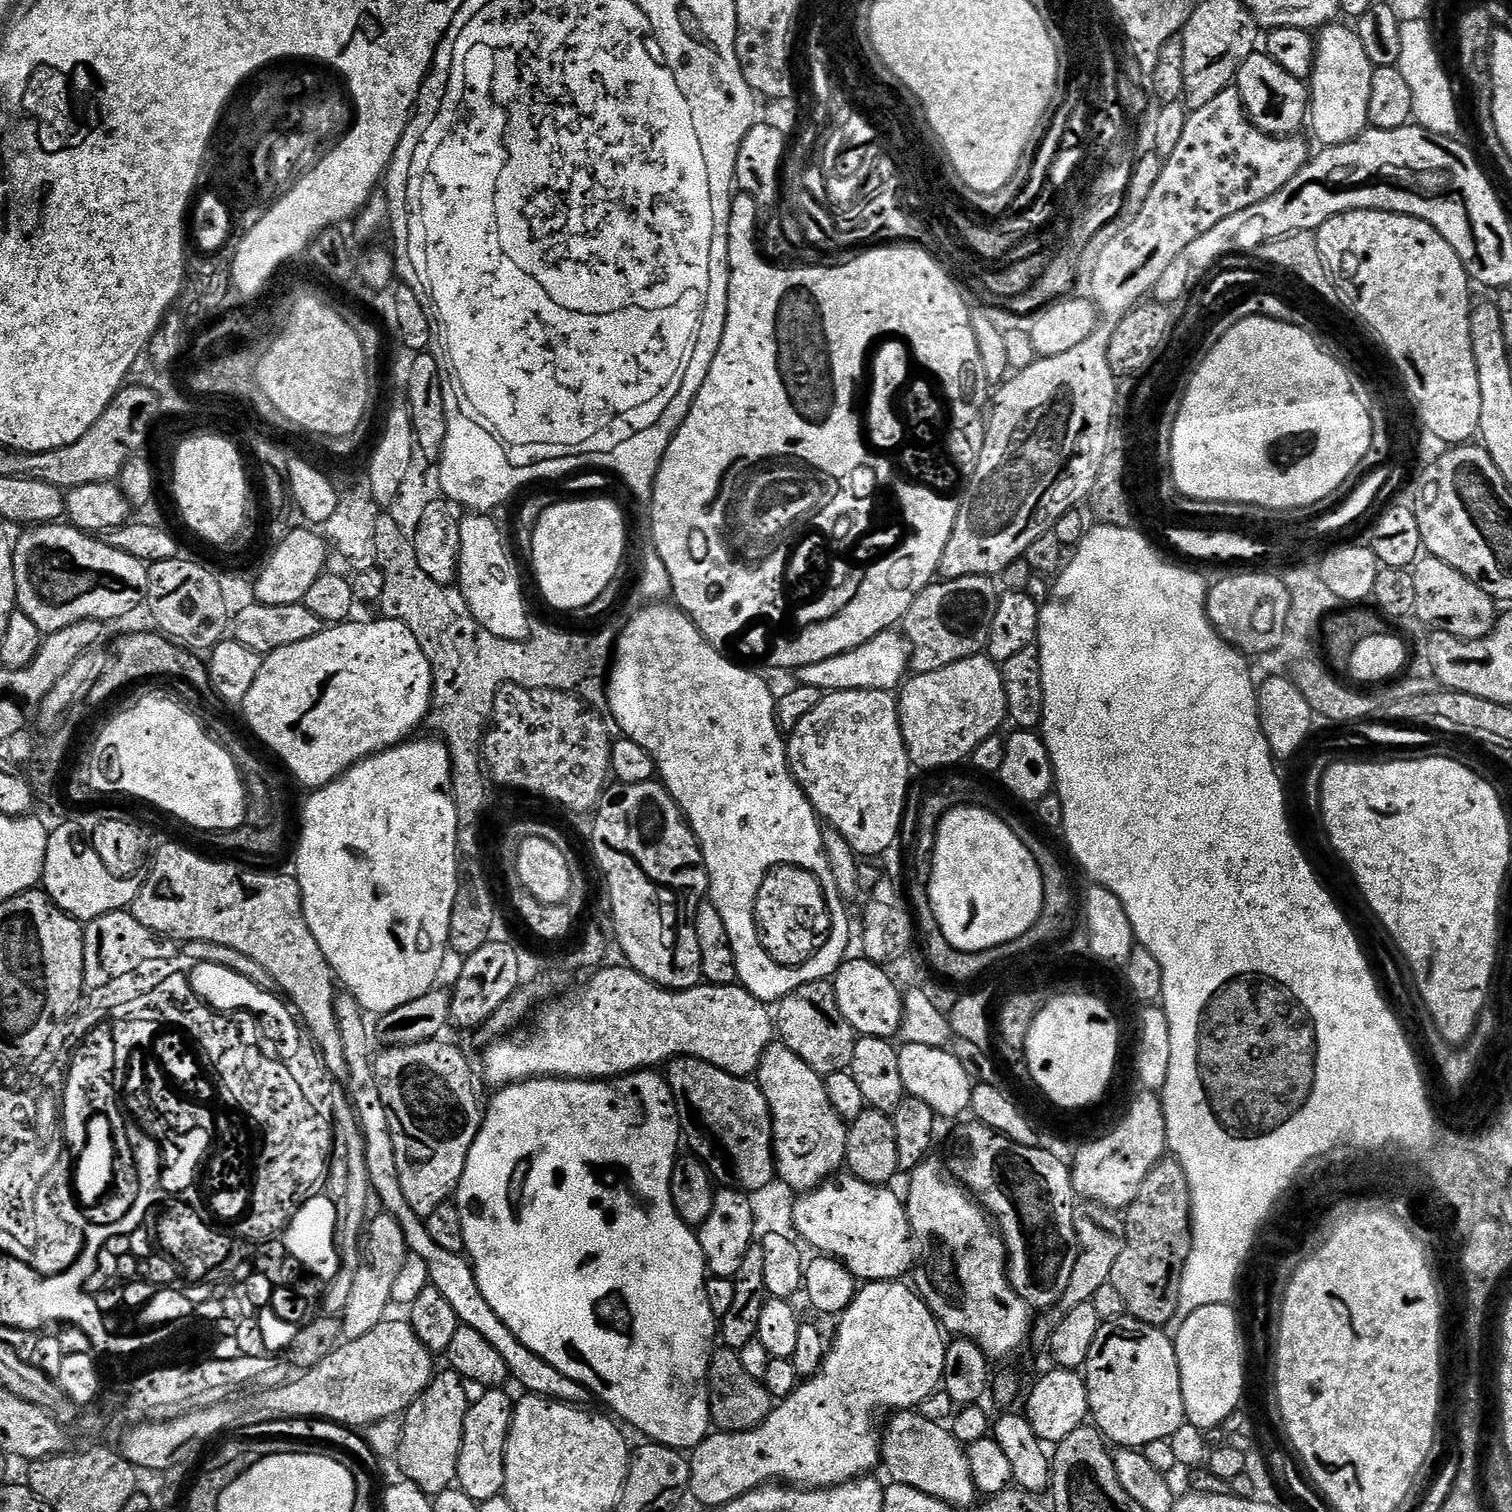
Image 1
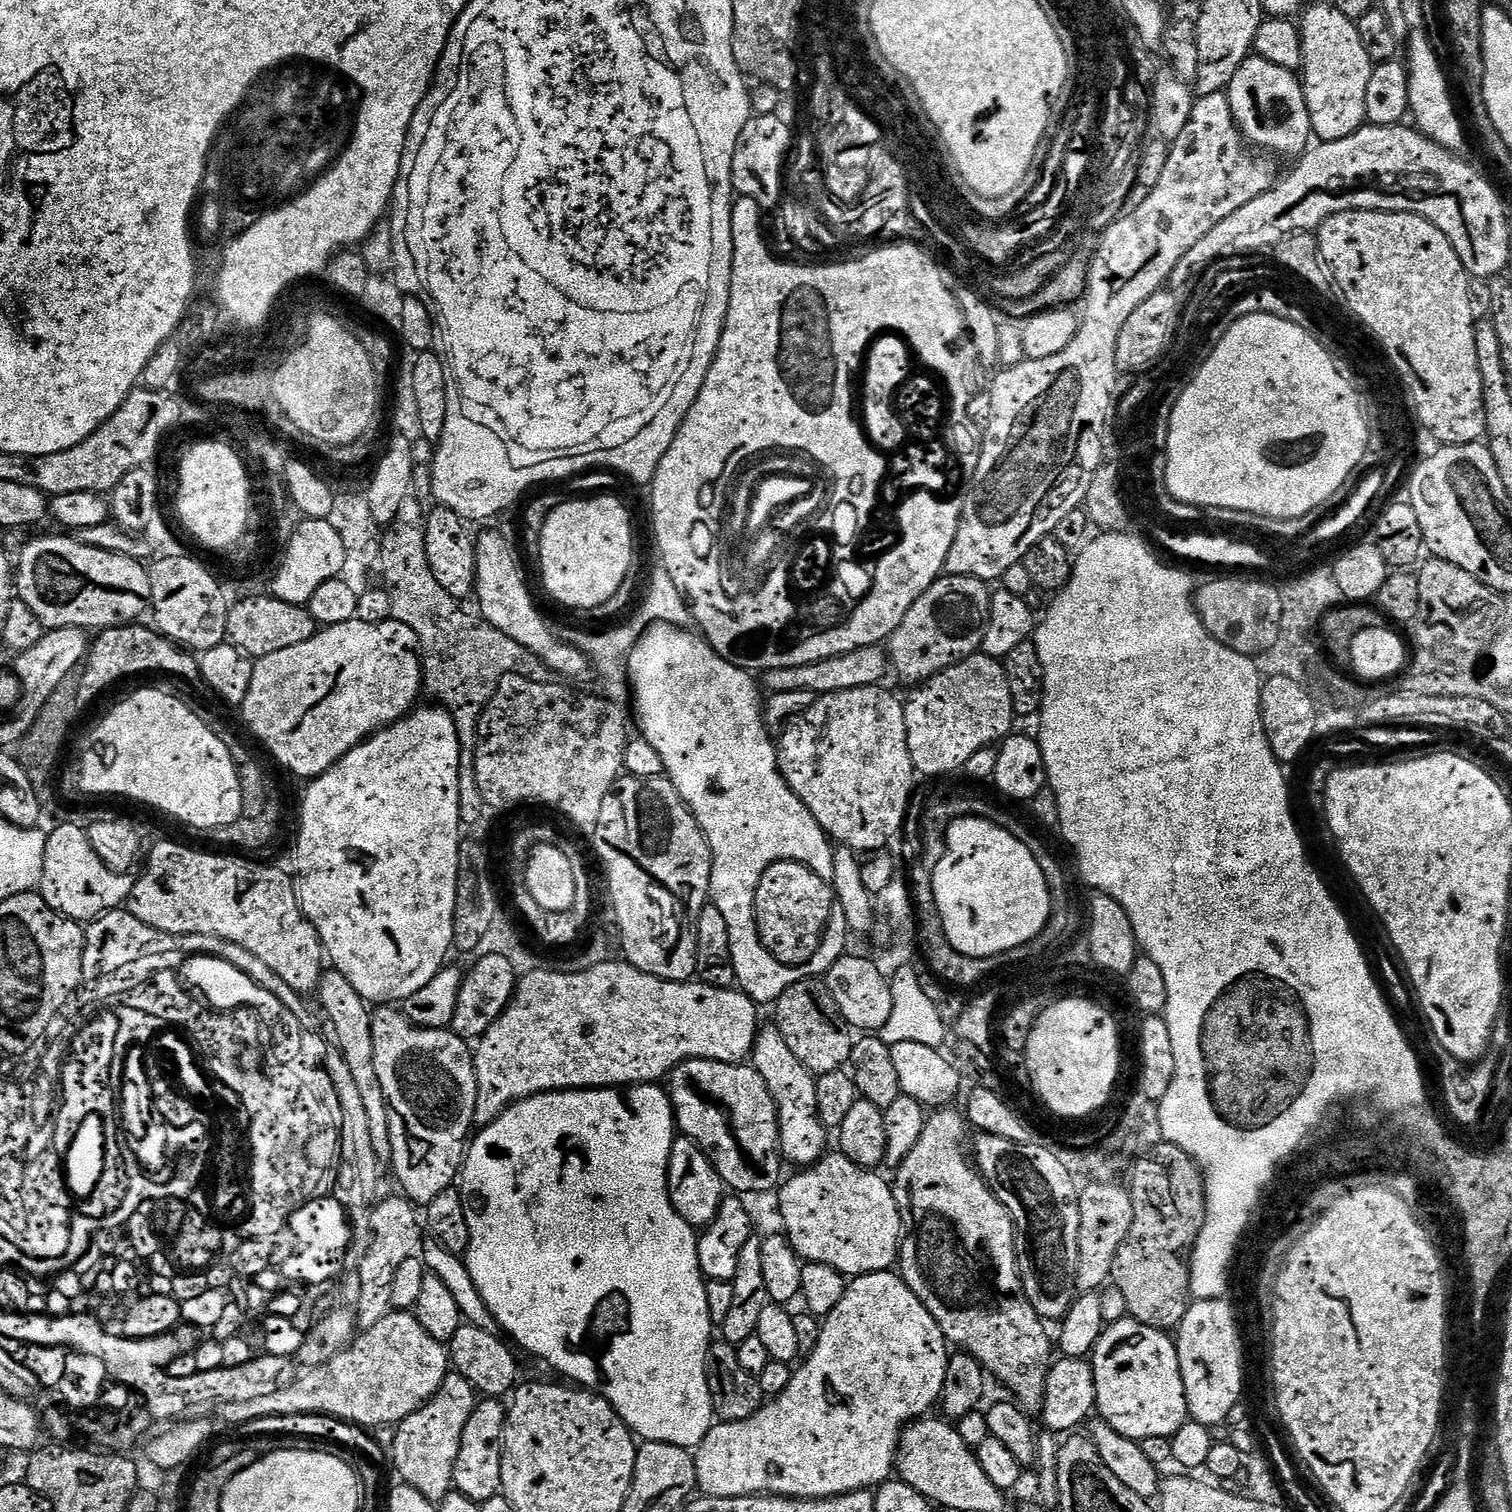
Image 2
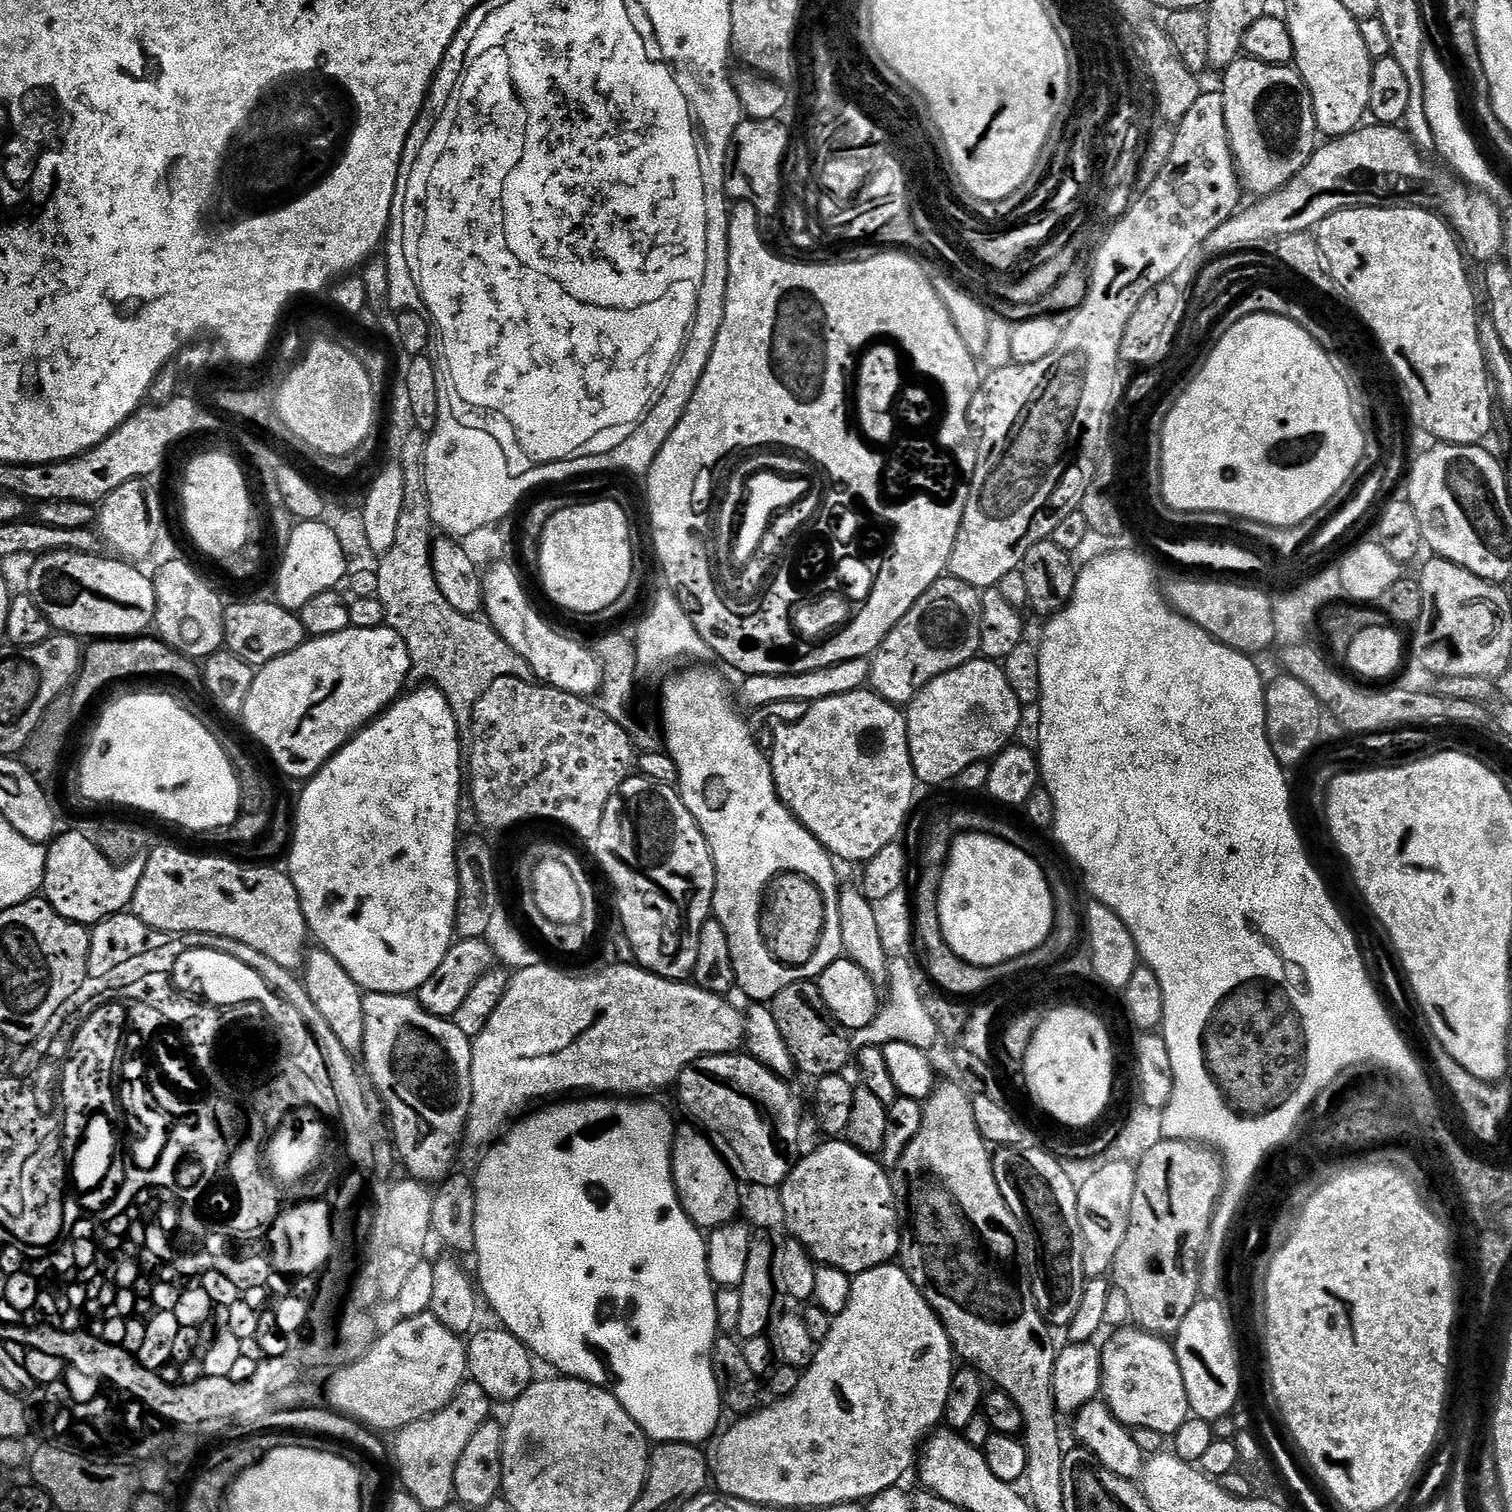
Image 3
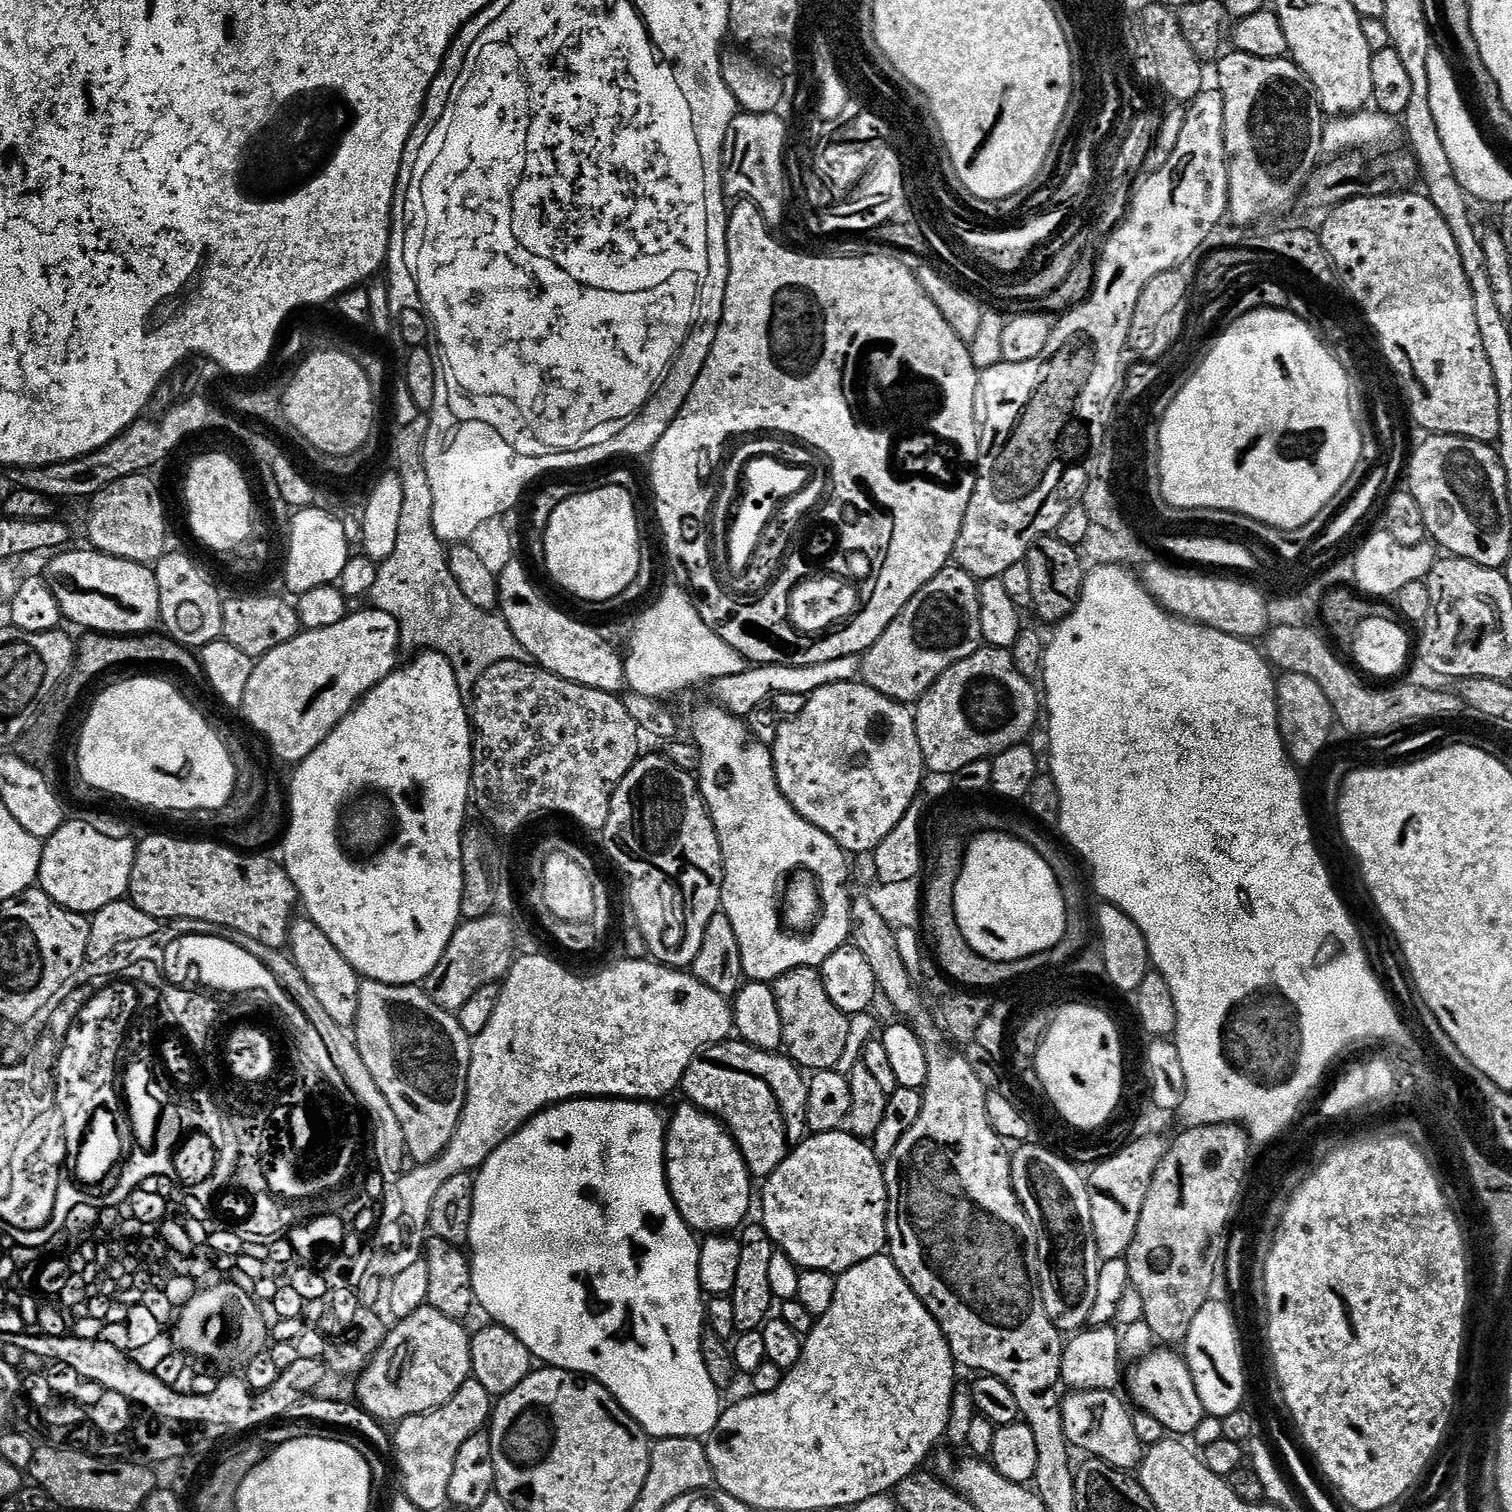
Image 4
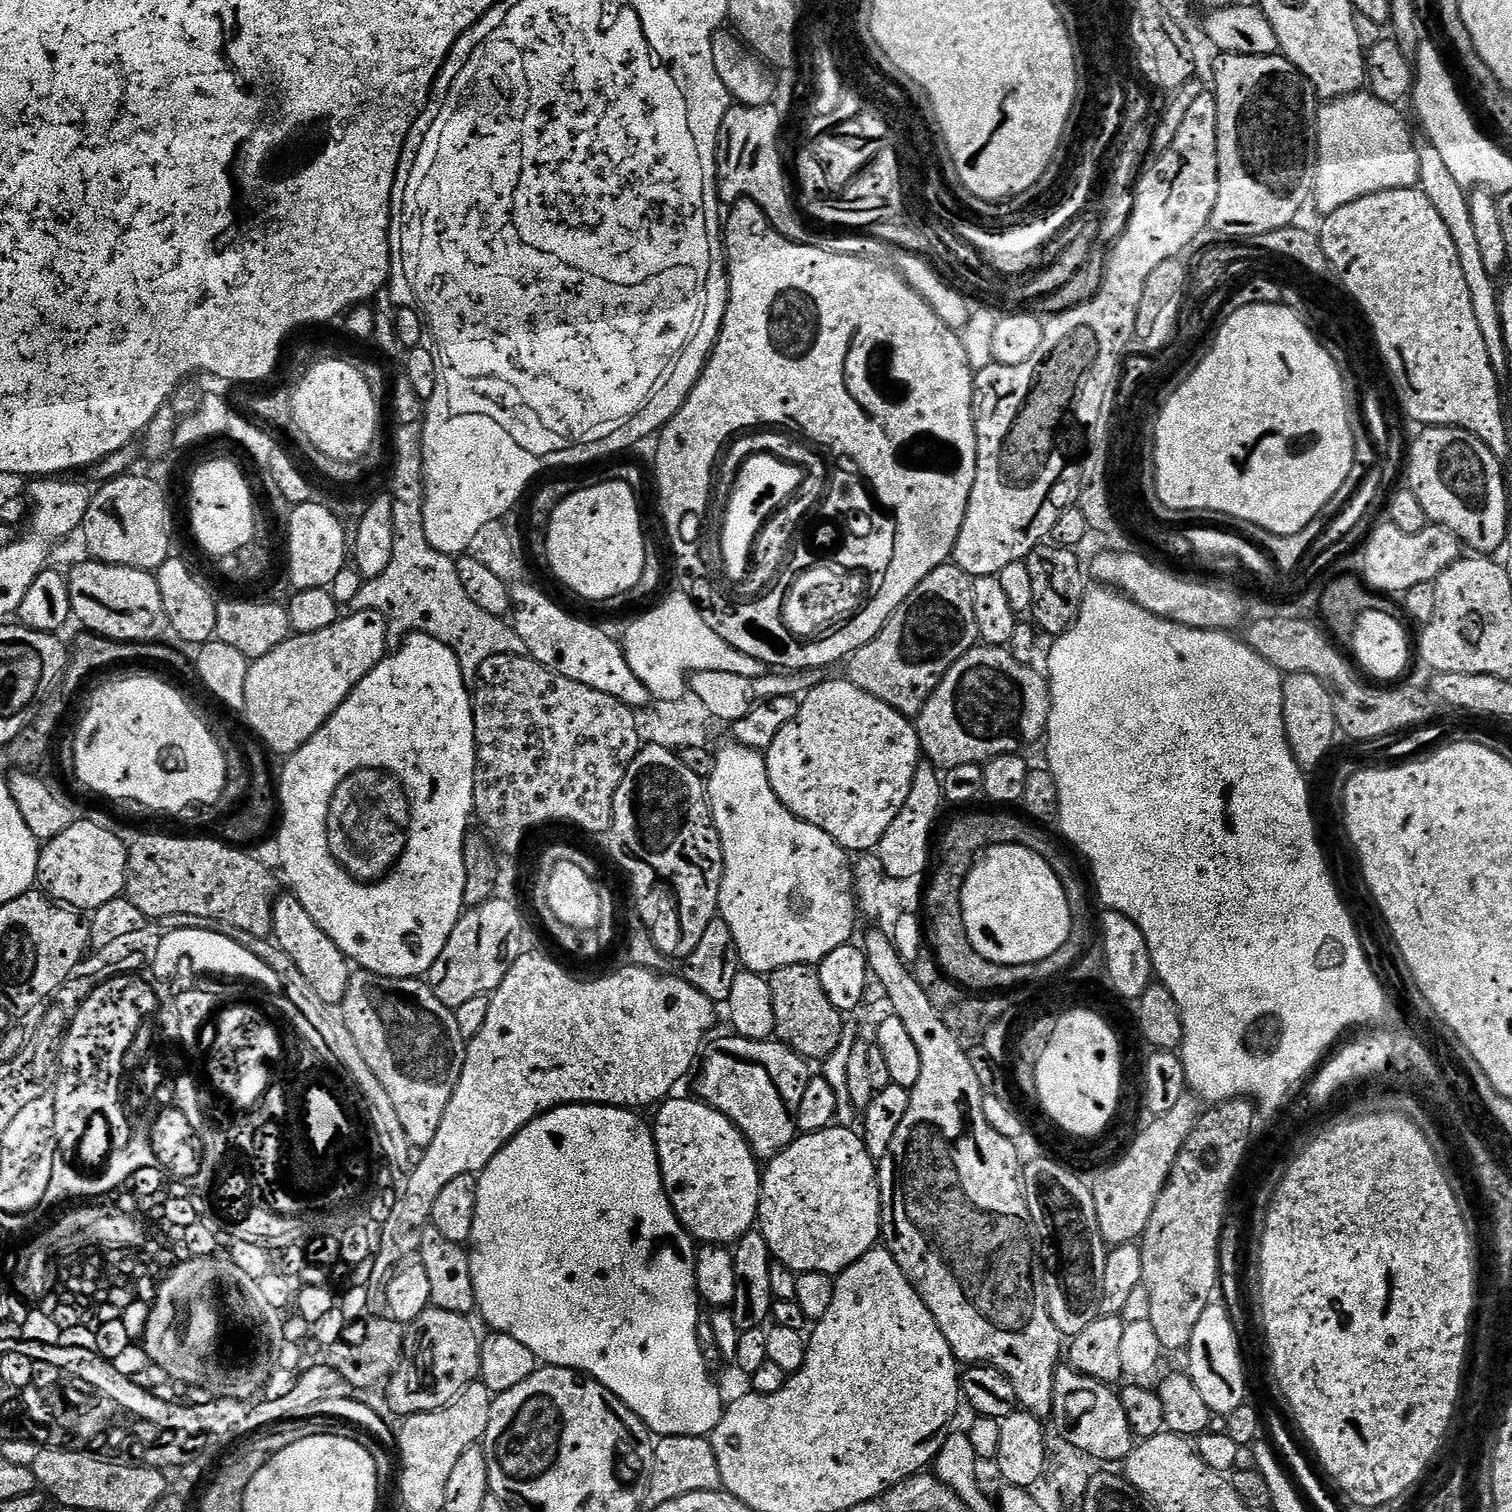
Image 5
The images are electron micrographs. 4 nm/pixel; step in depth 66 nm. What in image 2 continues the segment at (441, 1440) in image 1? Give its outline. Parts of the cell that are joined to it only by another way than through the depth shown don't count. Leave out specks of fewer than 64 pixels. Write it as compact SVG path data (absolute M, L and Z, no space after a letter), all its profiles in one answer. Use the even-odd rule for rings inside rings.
M449 1371L442 1382L438 1394L422 1405L414 1414L410 1414L402 1423L395 1425L390 1440L390 1464L396 1467L399 1479L410 1485L422 1498L433 1502L445 1500L453 1491L454 1462L458 1462L458 1450L462 1446L462 1430L470 1422L478 1403L478 1393L462 1374Z

